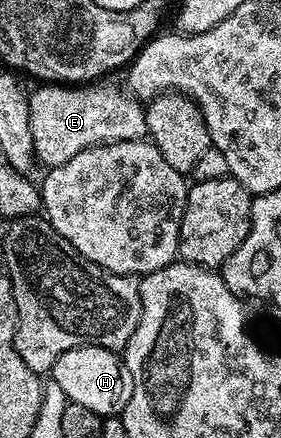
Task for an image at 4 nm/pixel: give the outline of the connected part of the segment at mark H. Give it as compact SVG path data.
M81 345L72 347L72 351L64 351L64 355L56 359L52 381L64 391L69 404L88 407L88 411L96 411L103 419L122 414L130 398L130 372L125 360L115 350L95 345Z

